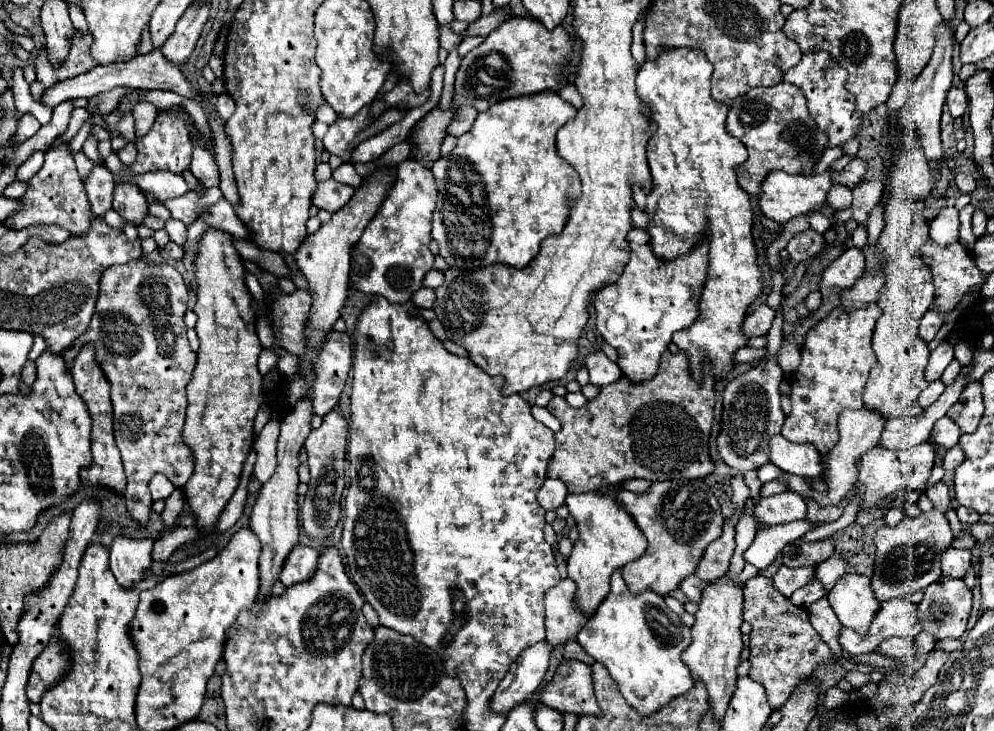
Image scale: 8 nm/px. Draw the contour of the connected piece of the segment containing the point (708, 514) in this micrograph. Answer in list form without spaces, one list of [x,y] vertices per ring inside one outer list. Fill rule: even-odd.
[[[699,480],[677,486],[673,486],[671,482],[653,482],[645,494],[621,490],[617,498],[623,502],[623,506],[629,510],[629,514],[647,538],[645,554],[625,564],[621,570],[623,580],[635,594],[651,588],[653,592],[665,596],[667,592],[675,590],[685,576],[693,574],[705,546],[721,534],[723,516],[719,510],[719,502],[709,490],[709,486],[701,486]],[[685,506],[689,506],[691,518],[689,510],[683,510]]]

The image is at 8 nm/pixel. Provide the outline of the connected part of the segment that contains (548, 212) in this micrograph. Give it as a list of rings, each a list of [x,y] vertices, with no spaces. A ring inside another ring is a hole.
[[[539,92],[501,100],[487,112],[481,112],[473,128],[463,134],[445,158],[433,162],[437,182],[437,208],[433,212],[431,238],[439,242],[439,254],[453,268],[475,270],[493,262],[503,262],[515,268],[527,266],[539,252],[545,238],[557,236],[569,218],[573,202],[581,196],[577,172],[557,154],[555,134],[577,108],[563,100],[557,92]]]

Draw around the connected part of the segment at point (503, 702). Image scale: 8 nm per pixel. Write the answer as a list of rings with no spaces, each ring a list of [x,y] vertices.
[[[539,642],[523,650],[495,690],[491,710],[497,714],[507,714],[513,710],[513,706],[527,702],[543,682],[543,676],[549,668],[549,656],[551,648],[547,642]]]

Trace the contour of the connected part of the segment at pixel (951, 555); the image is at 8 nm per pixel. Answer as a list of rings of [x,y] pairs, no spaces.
[[[953,544],[949,546],[949,550],[945,550],[945,554],[941,554],[943,576],[963,578],[969,564],[971,564],[971,552],[963,550],[963,548],[955,548]]]

